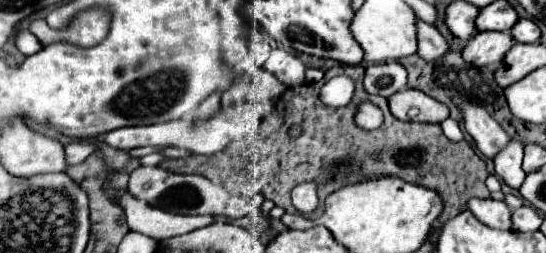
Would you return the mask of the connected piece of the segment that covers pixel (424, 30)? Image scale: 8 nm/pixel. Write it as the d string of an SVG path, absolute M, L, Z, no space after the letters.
M416 20L416 40L418 40L418 54L424 60L436 60L448 50L448 42L438 34L438 30L424 20Z

